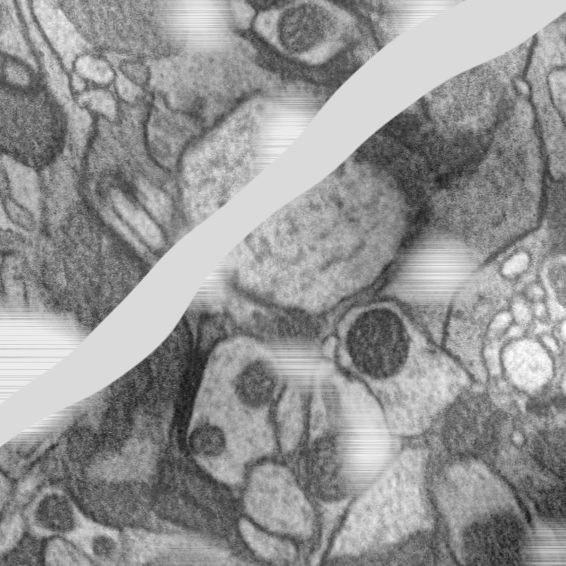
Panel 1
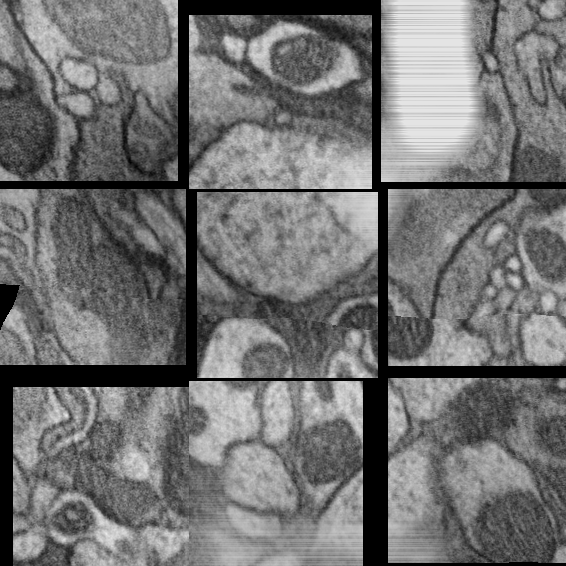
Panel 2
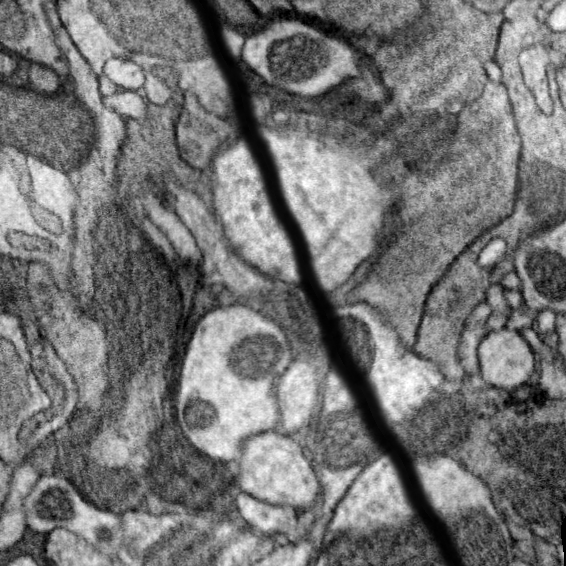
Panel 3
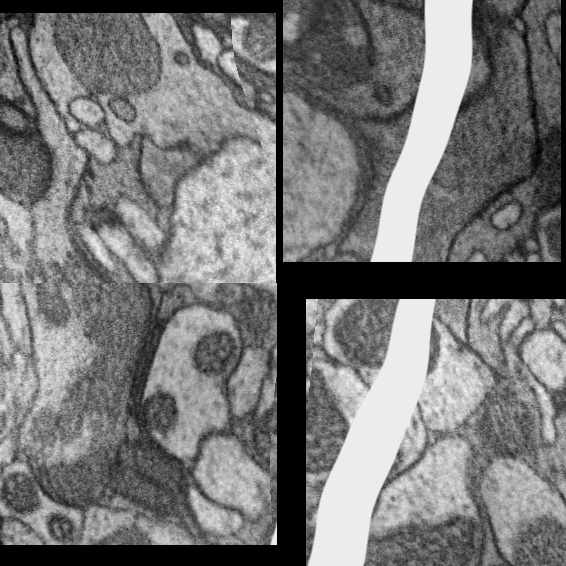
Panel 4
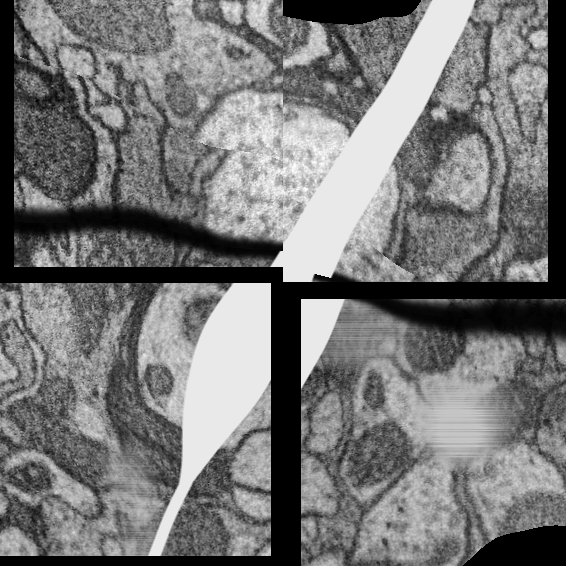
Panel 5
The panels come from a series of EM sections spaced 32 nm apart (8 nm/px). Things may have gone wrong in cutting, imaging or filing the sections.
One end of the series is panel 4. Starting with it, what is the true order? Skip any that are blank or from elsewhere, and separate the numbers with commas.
4, 1, 3, 2, 5

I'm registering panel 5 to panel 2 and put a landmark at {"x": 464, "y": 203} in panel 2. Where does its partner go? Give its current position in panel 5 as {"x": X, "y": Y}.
{"x": 450, "y": 247}

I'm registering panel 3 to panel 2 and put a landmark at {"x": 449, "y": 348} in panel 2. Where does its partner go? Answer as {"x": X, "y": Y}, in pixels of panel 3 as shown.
{"x": 392, "y": 374}

